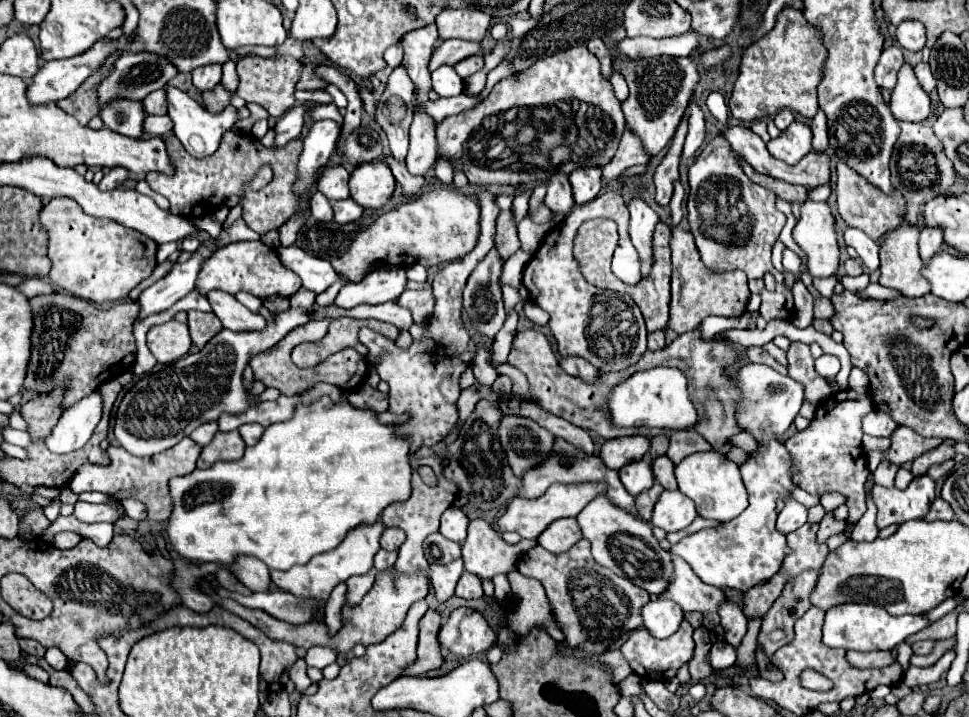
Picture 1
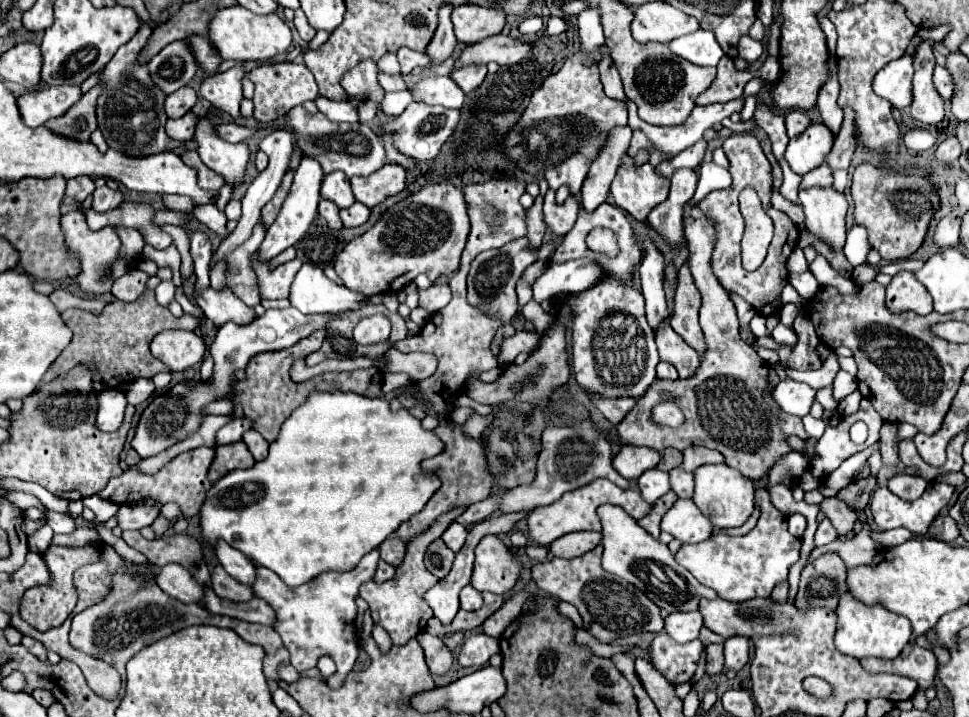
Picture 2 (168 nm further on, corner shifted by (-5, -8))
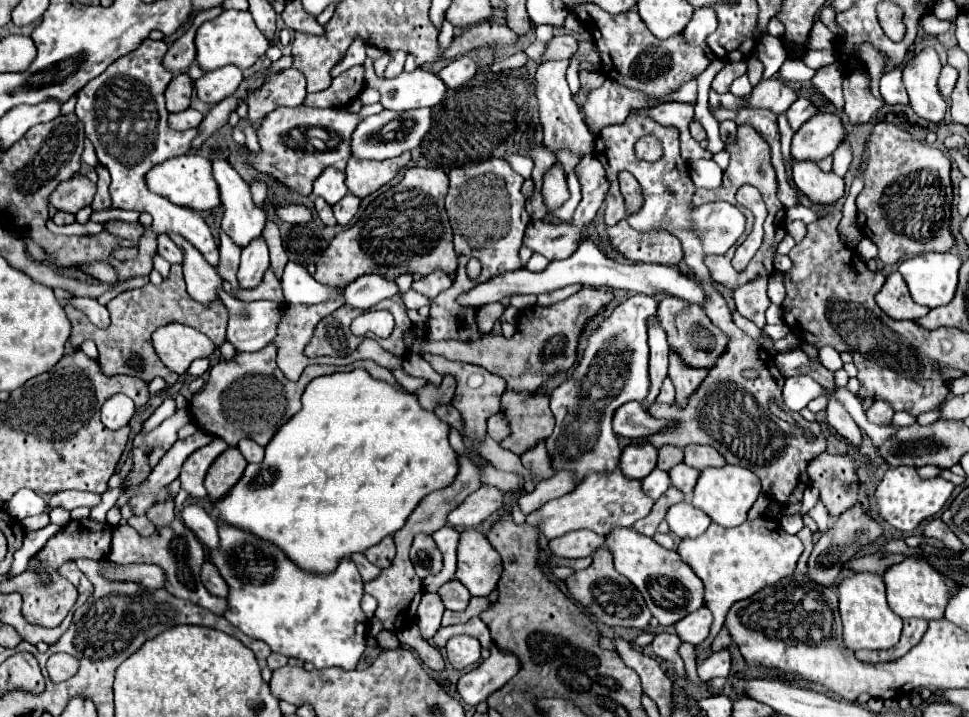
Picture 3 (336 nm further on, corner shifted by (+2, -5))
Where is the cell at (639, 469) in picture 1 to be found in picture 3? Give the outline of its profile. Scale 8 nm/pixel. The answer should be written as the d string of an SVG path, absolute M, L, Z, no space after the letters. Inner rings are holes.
M654 469L648 477L642 479L642 489L644 489L644 493L646 493L648 497L652 497L654 501L660 499L660 497L666 493L668 487L670 487L670 477L668 477L668 473L662 471L662 469Z

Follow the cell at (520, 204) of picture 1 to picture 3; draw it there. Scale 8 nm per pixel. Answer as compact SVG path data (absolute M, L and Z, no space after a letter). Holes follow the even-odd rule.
M514 153L514 155L506 155L504 157L522 177L526 177L526 179L530 179L530 173L532 173L532 159L530 157L526 157L526 155L518 155L518 153Z

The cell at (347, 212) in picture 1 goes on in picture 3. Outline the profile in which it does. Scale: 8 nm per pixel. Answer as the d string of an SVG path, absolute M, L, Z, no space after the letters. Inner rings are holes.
M348 193L346 197L342 197L332 209L334 209L334 217L338 221L338 225L346 225L358 211L358 205L360 205L360 199L352 193Z

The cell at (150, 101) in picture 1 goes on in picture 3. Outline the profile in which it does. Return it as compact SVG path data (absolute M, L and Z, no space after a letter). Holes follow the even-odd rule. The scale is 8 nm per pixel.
M176 75L166 89L166 107L170 113L186 111L192 97L192 79L188 75Z

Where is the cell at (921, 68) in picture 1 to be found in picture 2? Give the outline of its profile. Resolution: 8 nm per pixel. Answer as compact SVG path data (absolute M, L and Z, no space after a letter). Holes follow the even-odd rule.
M935 66L933 84L935 84L935 88L937 88L937 92L939 92L939 96L943 100L951 98L951 94L953 94L953 80L951 80L951 74L943 66Z

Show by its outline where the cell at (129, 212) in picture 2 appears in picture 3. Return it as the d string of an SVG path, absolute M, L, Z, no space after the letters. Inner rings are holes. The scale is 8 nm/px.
M162 233L160 237L158 237L158 255L162 255L168 263L178 263L178 265L182 265L182 251L174 245L174 241L166 235L166 233Z

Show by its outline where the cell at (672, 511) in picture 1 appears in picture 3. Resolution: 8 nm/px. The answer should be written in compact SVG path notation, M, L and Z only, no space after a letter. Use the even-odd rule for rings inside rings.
M688 501L672 505L666 513L666 521L670 525L670 531L680 539L700 537L712 523L712 519L704 511L692 507Z

